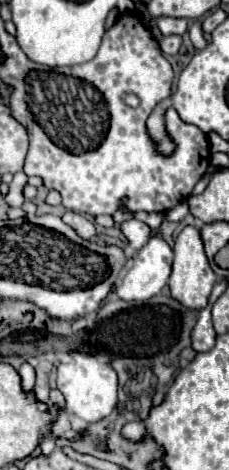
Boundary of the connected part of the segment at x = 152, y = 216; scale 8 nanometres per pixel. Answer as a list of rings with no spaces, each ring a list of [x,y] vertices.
[[[131,212],[131,216],[149,224],[153,230],[157,230],[159,224],[163,222],[163,214],[155,214],[155,212]]]

